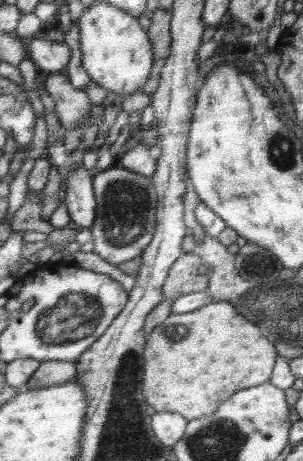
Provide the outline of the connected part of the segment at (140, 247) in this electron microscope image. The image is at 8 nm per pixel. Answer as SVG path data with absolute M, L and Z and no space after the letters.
M107 168L94 177L98 215L91 227L94 252L113 265L143 256L159 226L160 193L154 177L127 168Z

